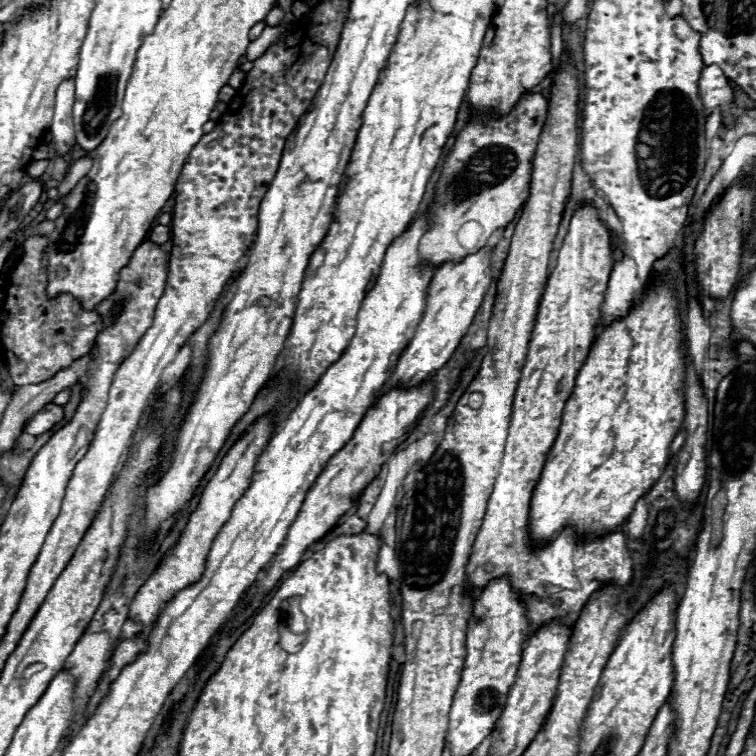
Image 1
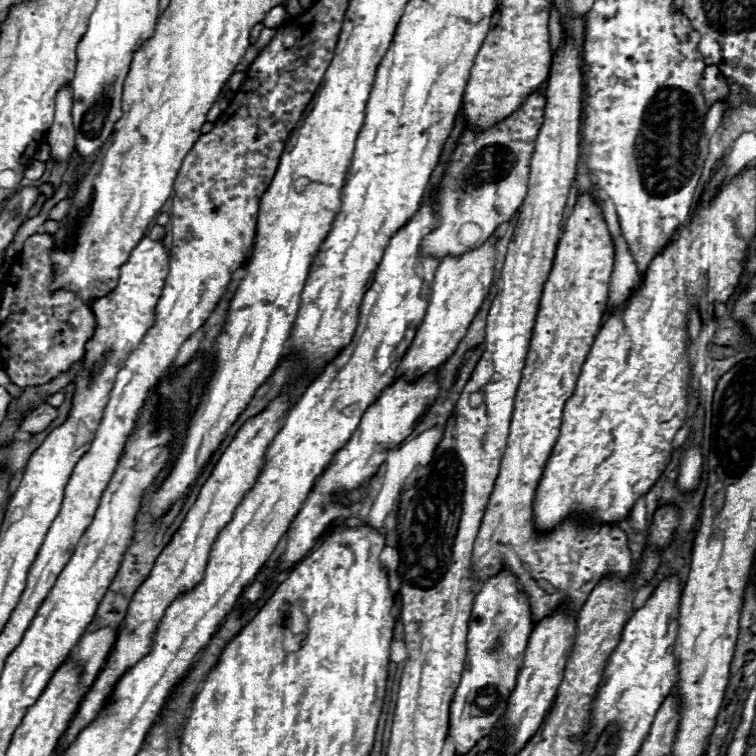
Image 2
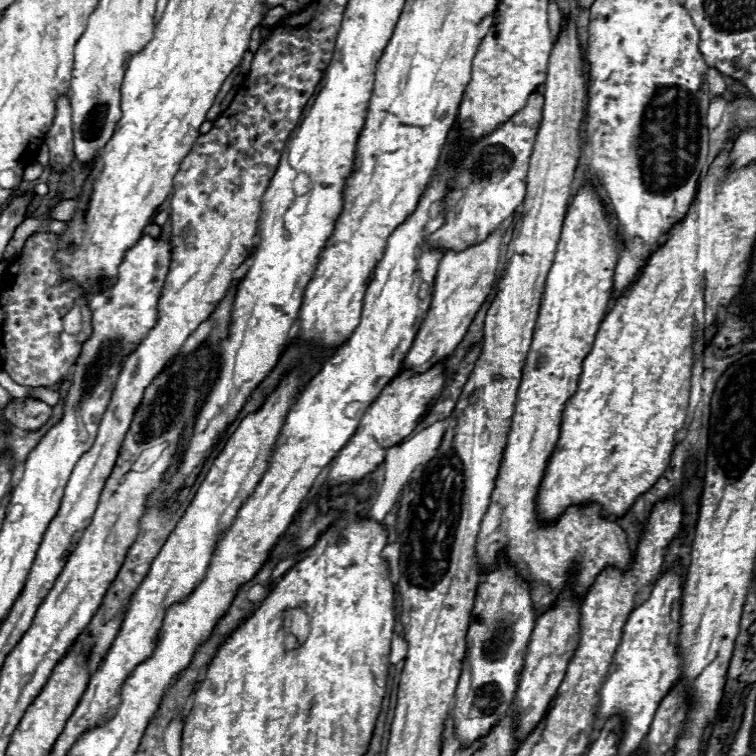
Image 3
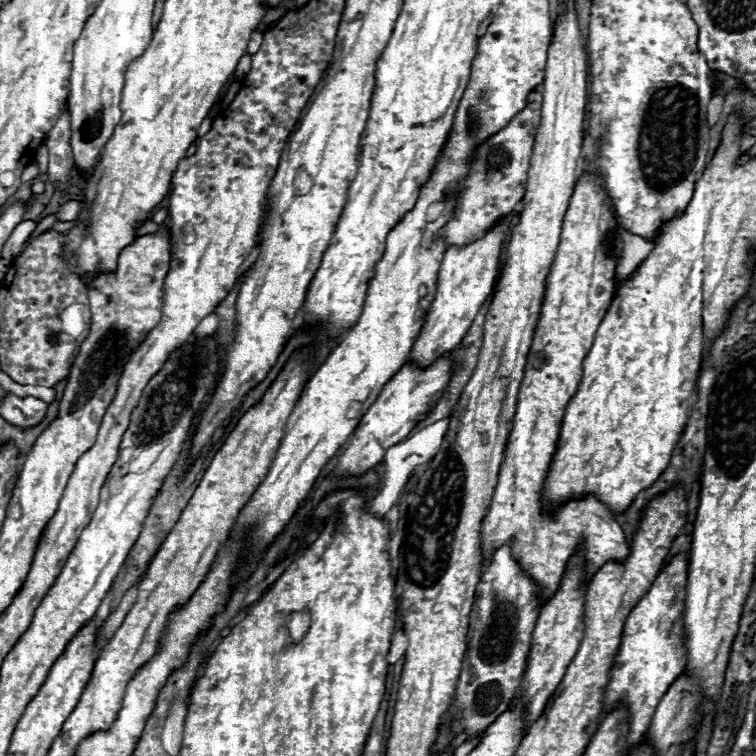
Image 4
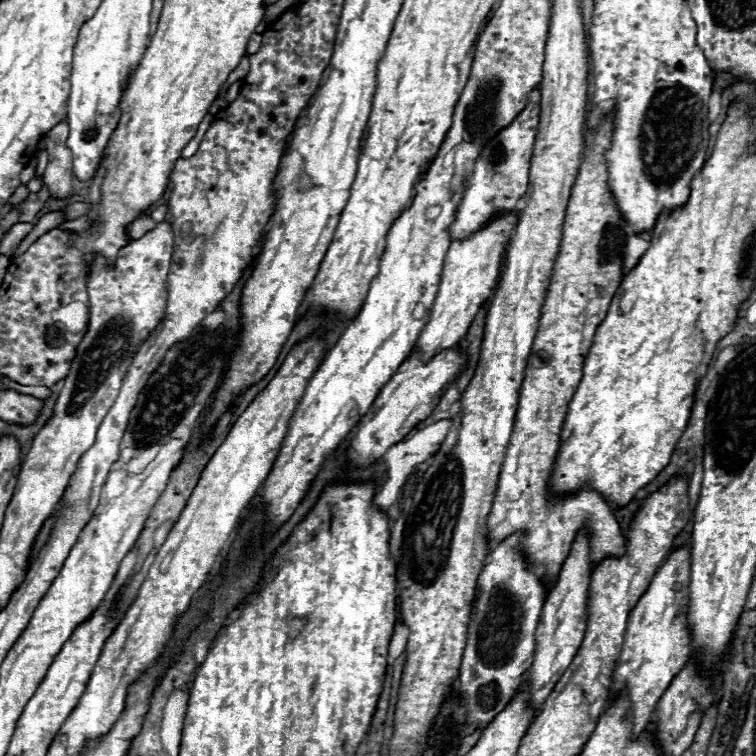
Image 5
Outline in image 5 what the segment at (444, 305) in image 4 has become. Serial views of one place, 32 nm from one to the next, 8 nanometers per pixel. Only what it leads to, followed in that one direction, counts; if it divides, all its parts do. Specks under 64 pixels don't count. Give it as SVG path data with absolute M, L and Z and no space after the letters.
M516 212L498 214L484 230L480 230L472 238L450 244L446 258L444 258L436 300L430 308L428 322L414 344L414 350L420 354L422 362L430 362L442 350L456 346L460 338L468 332L480 306L496 290L502 258L514 234L514 226L516 226Z

